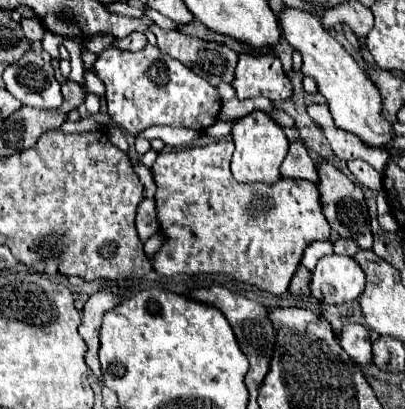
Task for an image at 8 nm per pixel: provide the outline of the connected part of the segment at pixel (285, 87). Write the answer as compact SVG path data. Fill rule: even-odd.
M270 53L240 55L232 87L238 99L264 95L272 101L284 101L292 97L290 77L284 73L280 59Z

